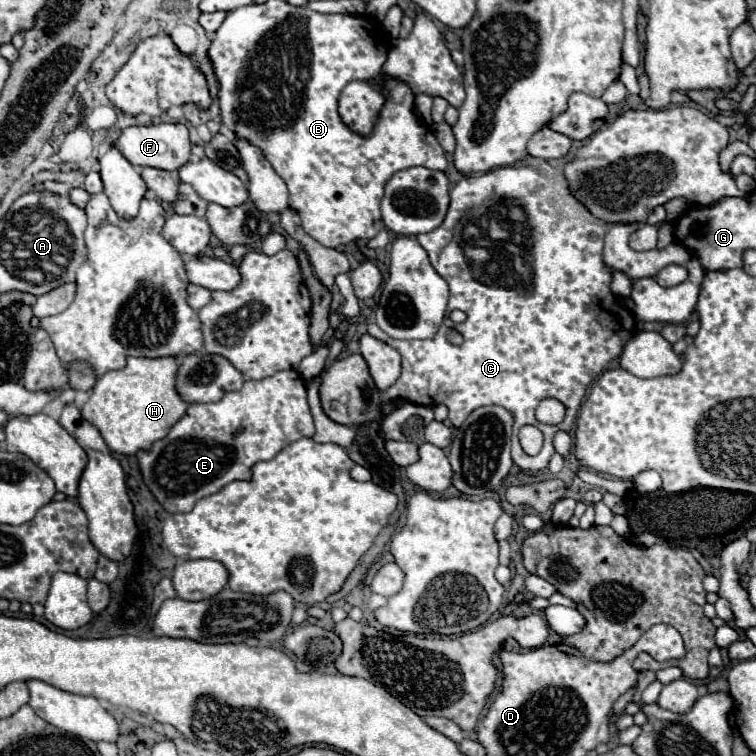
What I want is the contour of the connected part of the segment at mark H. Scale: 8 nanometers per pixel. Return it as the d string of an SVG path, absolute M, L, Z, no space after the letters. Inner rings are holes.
M130 356L124 368L106 372L104 376L98 378L96 386L92 388L90 400L82 406L82 416L100 430L104 442L108 444L108 448L112 452L134 456L140 450L150 450L152 444L162 440L168 434L168 430L186 414L188 404L180 398L180 394L176 390L178 362L180 362L180 358L168 358L168 356L164 356L164 358L134 358L134 356Z

